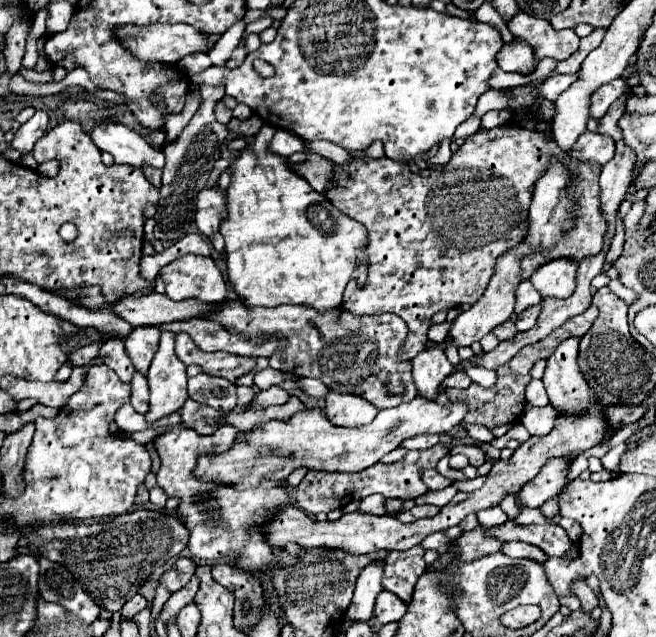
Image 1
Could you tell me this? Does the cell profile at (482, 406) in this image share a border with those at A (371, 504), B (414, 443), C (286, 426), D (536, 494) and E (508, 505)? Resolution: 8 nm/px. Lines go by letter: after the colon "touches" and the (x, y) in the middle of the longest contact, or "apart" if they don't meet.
A: apart
B: apart
C: touches (466, 411)
D: apart
E: apart

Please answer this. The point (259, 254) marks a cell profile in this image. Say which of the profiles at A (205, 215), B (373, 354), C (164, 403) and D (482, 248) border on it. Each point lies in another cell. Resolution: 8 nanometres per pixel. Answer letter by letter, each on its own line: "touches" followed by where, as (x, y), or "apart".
A: touches (221, 224)
B: touches (290, 304)
C: apart
D: touches (359, 223)

